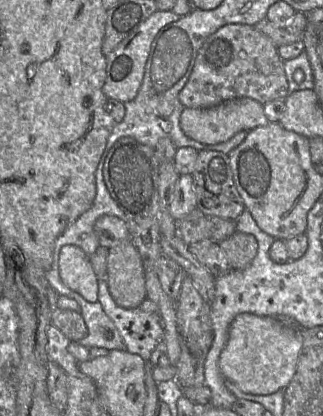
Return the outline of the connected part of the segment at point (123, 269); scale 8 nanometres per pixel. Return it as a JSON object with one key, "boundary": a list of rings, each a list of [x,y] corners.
{"boundary":[[[131,241],[109,246],[106,281],[115,303],[126,309],[138,308],[147,298],[145,268]]]}

